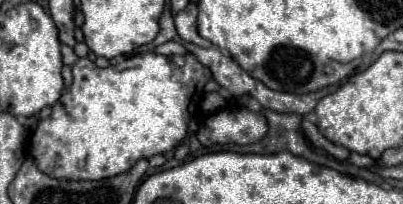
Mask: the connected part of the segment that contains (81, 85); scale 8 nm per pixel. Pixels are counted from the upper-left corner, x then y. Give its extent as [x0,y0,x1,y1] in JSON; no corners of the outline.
[31,55,209,181]

